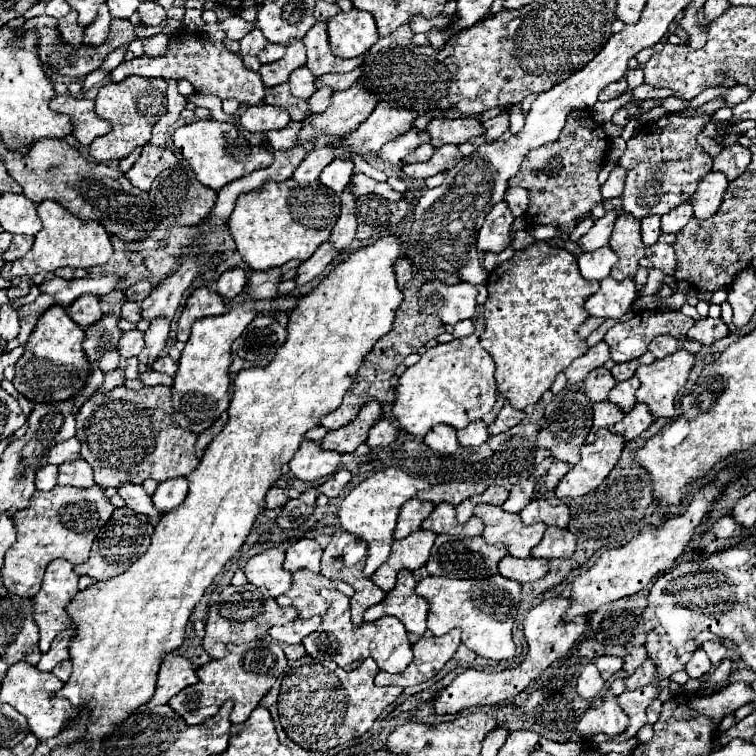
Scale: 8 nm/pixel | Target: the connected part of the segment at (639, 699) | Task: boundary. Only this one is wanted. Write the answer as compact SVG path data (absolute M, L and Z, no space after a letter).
M649 684L649 686L643 686L643 688L637 688L633 692L623 692L617 702L619 706L625 710L625 714L629 716L631 724L629 724L629 730L619 734L619 736L593 736L593 738L581 738L581 742L585 742L587 746L597 746L601 742L623 742L623 740L629 740L631 736L637 734L637 730L641 726L647 724L647 718L645 718L645 708L659 696L659 686L657 684Z

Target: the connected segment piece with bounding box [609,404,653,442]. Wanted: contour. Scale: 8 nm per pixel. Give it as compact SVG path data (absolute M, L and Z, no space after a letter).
M635 404L635 408L625 414L625 418L617 424L613 424L609 430L613 434L621 434L625 438L625 442L637 438L641 432L645 432L653 422L653 416L649 412L649 408L645 408L645 404Z

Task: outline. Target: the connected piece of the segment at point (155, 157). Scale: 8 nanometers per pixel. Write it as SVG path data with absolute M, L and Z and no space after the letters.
M147 144L133 164L133 168L125 174L131 184L139 190L149 190L153 180L169 166L177 164L179 156L171 148L161 148L161 146L151 146Z

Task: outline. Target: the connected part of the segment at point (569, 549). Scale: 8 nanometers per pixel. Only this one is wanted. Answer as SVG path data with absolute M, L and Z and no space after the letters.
M549 526L543 540L531 550L533 558L569 558L575 552L575 536L569 530Z

